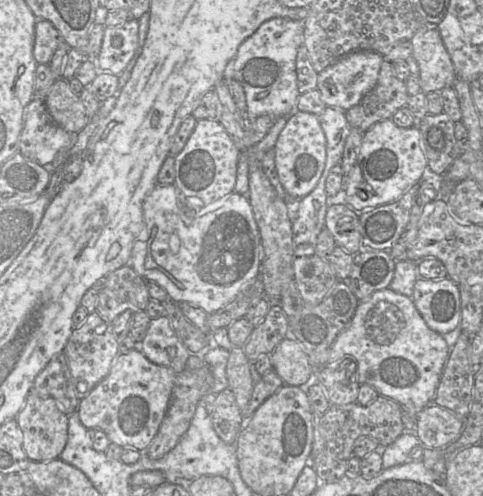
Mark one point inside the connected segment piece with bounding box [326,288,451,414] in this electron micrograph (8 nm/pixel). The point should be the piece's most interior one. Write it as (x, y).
(397, 353)

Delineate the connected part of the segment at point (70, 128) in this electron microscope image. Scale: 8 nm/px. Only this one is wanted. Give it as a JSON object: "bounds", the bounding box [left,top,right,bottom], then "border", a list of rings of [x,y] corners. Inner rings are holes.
{"bounds":[45,78,89,134],"border":[[[58,78],[52,84],[45,98],[45,104],[52,120],[70,134],[78,134],[89,121],[79,95],[72,91],[68,80],[64,78]]]}

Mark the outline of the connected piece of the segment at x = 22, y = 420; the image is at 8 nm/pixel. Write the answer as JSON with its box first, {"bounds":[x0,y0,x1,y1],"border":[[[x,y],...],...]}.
{"bounds":[16,391,69,461],"border":[[[31,391],[16,420],[23,433],[23,449],[31,461],[51,461],[60,457],[68,439],[69,416],[54,399]]]}

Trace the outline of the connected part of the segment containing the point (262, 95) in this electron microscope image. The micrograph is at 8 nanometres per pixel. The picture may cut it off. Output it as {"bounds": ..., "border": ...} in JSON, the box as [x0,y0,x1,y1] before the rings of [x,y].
{"bounds":[225,17,304,121],"border":[[[275,17],[263,22],[239,46],[225,78],[233,77],[243,86],[246,96],[246,119],[255,121],[262,115],[277,119],[293,114],[299,98],[296,58],[303,45],[304,21]]]}

